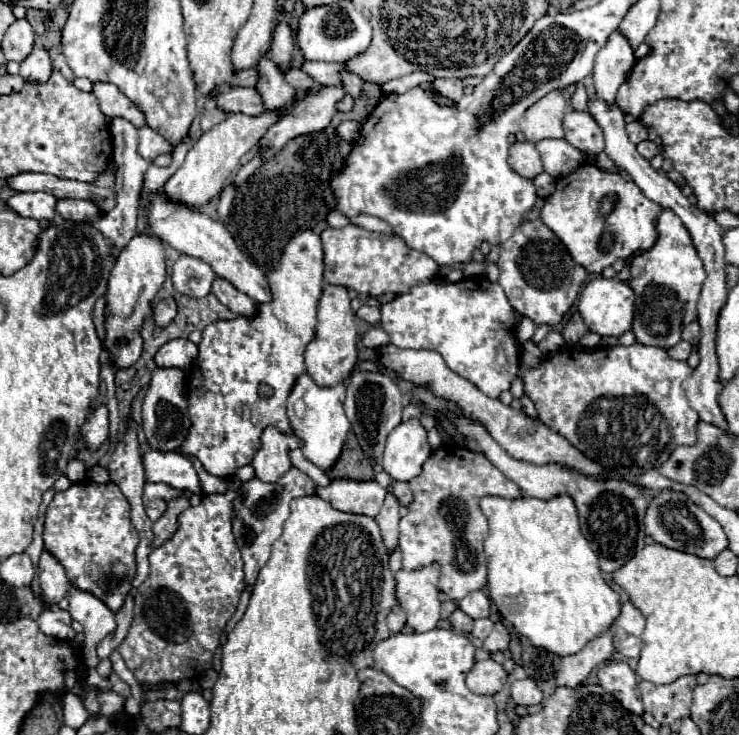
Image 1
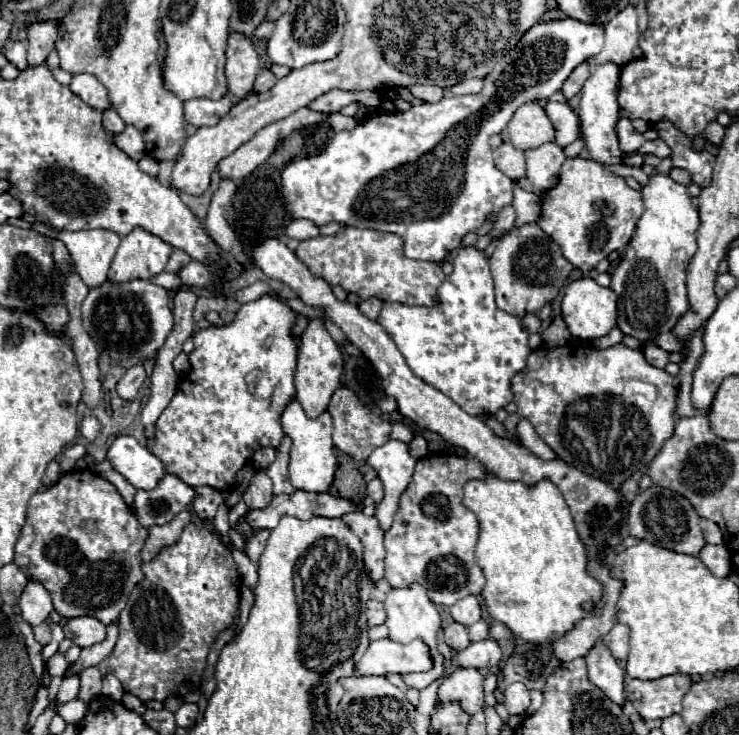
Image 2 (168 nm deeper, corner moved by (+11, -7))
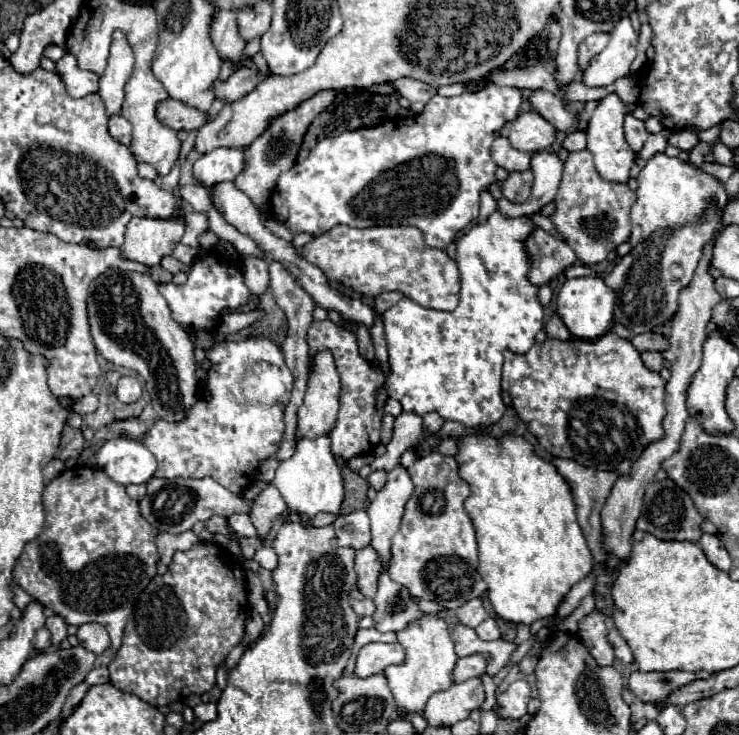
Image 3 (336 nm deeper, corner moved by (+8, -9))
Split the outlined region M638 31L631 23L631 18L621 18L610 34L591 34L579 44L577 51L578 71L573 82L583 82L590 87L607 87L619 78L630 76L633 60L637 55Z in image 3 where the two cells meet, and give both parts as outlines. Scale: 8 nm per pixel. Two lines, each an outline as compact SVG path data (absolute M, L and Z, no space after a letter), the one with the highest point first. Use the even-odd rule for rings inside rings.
M621 18L614 30L610 32L607 46L591 59L589 67L585 69L583 84L590 87L607 87L619 78L630 76L631 64L637 55L637 45L638 31L633 27L631 18Z
M591 34L579 44L577 51L577 64L578 71L576 76L574 76L573 82L583 81L583 76L585 74L585 69L589 67L591 59L604 50L605 46L608 44L610 34Z

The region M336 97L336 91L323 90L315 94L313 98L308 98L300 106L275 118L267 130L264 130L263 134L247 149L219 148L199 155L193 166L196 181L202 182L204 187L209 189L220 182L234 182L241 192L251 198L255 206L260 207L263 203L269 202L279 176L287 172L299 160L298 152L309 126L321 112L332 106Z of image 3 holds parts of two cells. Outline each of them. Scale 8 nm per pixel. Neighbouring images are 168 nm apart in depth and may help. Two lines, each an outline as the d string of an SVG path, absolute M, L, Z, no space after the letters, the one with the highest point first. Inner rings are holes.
M323 90L315 94L313 98L308 98L300 106L275 118L267 130L264 130L263 134L246 149L246 168L237 176L234 183L241 192L251 198L255 206L260 207L263 203L269 202L279 176L287 172L299 160L298 152L309 126L321 112L332 106L336 97L336 91Z
M219 148L199 155L193 166L196 181L209 189L220 182L234 182L246 168L246 149Z

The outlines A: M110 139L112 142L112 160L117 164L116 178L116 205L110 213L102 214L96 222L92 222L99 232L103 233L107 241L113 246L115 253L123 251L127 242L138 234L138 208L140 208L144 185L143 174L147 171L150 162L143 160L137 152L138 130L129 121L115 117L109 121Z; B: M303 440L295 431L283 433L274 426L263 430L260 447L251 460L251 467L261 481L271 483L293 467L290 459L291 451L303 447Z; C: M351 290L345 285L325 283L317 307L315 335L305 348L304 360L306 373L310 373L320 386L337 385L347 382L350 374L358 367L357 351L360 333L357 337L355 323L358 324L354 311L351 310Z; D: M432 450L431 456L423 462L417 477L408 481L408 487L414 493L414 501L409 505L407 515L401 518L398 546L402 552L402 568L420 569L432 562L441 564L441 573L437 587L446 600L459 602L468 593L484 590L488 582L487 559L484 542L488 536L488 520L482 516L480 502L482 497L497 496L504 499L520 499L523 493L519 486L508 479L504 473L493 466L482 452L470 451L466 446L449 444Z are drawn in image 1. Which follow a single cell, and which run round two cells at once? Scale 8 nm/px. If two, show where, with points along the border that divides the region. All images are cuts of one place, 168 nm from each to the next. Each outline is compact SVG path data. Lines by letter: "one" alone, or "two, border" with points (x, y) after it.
A: one
B: one
C: one
D: one

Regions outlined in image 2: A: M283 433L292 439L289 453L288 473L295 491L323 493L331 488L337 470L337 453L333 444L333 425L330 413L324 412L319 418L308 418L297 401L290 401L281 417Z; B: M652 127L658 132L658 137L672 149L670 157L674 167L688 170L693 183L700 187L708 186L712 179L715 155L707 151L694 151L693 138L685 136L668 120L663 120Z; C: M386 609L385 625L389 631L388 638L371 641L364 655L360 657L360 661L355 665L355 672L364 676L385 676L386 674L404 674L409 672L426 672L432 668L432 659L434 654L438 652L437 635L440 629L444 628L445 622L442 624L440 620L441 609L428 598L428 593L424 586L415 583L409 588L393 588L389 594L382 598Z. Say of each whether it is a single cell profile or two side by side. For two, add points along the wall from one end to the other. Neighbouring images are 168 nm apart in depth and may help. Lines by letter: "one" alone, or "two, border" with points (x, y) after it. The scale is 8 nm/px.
A: one
B: one
C: two, border (388, 638), (400, 643), (407, 643), (418, 638), (433, 654)

